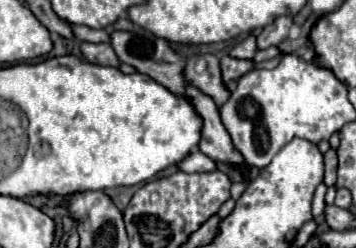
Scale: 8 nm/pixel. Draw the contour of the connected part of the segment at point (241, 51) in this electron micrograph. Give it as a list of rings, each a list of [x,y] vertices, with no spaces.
[[[249,35],[245,41],[237,43],[233,49],[231,49],[231,57],[237,57],[237,59],[253,59],[257,51],[257,43],[255,43],[255,35]]]

